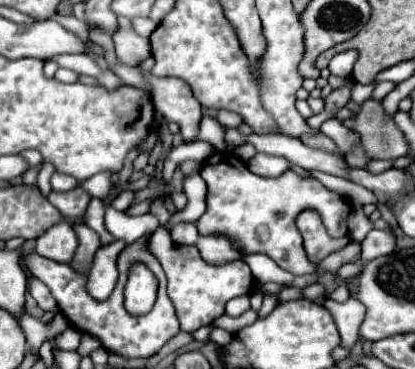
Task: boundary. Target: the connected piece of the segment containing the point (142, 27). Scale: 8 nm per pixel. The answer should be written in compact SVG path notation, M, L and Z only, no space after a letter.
M135 18L133 26L135 26L137 34L139 34L139 36L143 36L143 38L149 38L149 36L151 36L151 32L157 28L157 24L155 24L151 18Z

